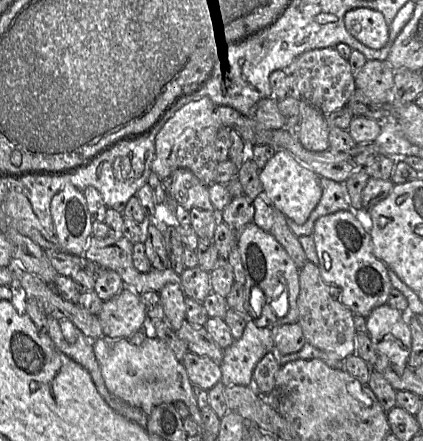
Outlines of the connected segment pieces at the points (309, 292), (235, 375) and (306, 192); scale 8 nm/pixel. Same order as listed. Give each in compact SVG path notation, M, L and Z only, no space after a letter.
M307 262L299 269L298 320L306 342L325 352L334 353L344 360L354 352L356 333L353 312L340 301L340 291L335 285L324 282L319 268Z
M253 320L246 323L243 335L223 350L223 358L220 362L221 382L225 385L254 386L253 371L257 363L274 349L274 343L270 328L260 328Z
M278 151L259 172L262 193L267 201L286 218L304 224L320 201L319 176L301 166L287 151Z

